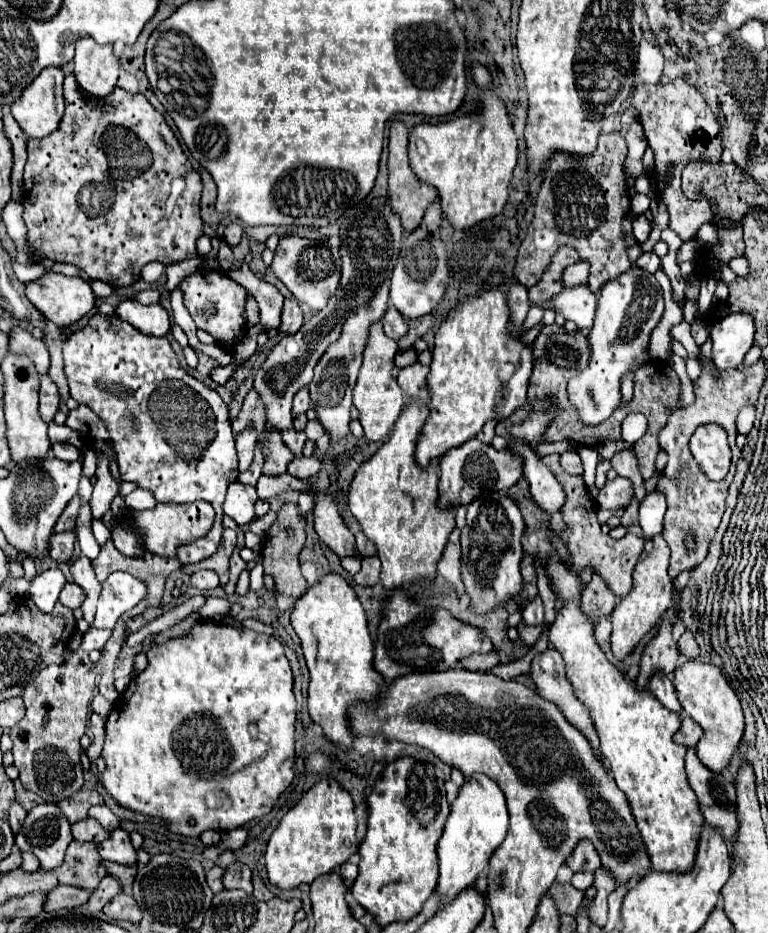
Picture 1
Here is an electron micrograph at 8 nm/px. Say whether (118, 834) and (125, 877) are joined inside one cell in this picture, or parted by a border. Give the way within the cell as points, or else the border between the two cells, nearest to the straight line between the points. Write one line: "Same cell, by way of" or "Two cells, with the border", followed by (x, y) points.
Two cells, with the border (101, 860), (115, 861), (119, 864), (124, 865), (137, 864)

